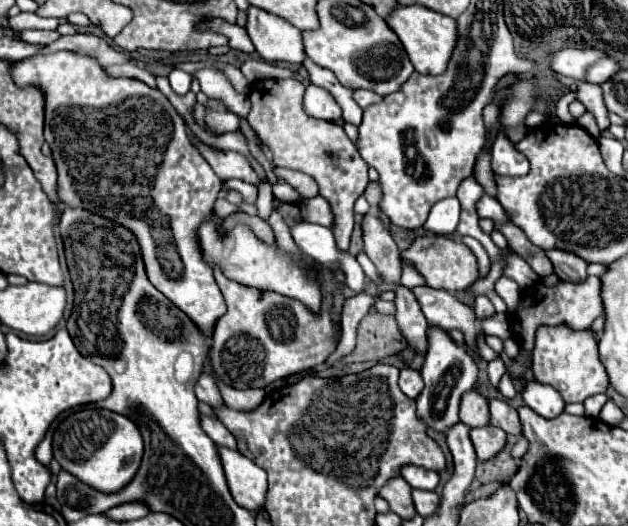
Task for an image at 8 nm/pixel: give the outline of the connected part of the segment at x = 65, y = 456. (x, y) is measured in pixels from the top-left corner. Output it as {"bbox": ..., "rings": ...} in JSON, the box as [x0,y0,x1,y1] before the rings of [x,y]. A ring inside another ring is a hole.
{"bbox":[54,408,142,494],"rings":[[[96,408],[78,410],[64,418],[54,432],[54,460],[86,486],[102,494],[116,494],[132,482],[140,468],[142,436],[122,414]]]}

